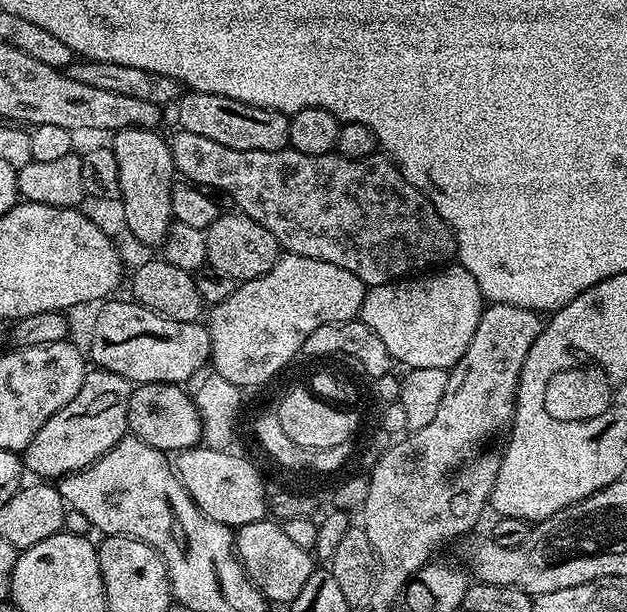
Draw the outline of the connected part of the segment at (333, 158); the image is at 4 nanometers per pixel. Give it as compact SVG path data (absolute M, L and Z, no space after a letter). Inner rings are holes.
M181 130L175 131L175 133L175 136L171 135L168 140L175 173L183 181L195 186L201 186L203 189L227 192L233 198L237 211L244 213L244 215L256 222L260 222L260 226L264 226L264 230L268 230L268 234L272 234L276 238L278 245L285 249L286 252L294 252L298 256L316 258L320 262L332 262L332 266L340 266L344 270L352 270L352 274L356 274L356 278L360 278L363 284L367 286L391 284L393 280L410 278L415 274L425 273L435 266L445 265L447 262L455 259L458 247L454 241L453 230L446 225L444 218L440 218L440 214L432 206L429 198L420 190L416 190L416 186L412 186L412 182L408 182L404 178L404 174L400 174L400 170L394 165L394 161L385 154L375 154L368 158L353 160L337 154L329 156L300 154L295 148L289 146L275 152L232 150L228 146L220 146L220 142L212 142L209 138L204 138L200 134L188 134Z

